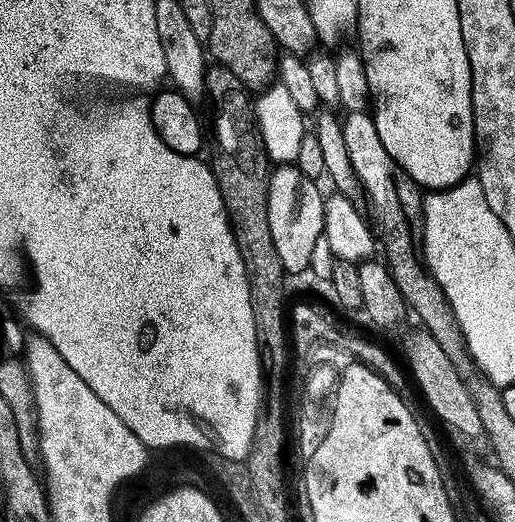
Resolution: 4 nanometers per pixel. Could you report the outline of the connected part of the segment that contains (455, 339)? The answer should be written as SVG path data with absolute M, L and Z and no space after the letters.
M351 111L346 116L342 118L345 151L349 151L349 163L353 163L353 171L357 171L357 179L365 197L367 193L373 229L377 234L381 253L383 249L381 257L393 275L393 283L397 283L401 295L407 301L408 310L414 316L415 313L419 316L418 324L429 335L433 335L437 343L441 343L441 351L449 355L455 368L460 371L466 371L467 368L470 370L473 362L467 356L463 333L459 330L457 319L421 252L424 194L413 178L399 166L395 157L385 151L385 143L381 143L381 135L377 135L374 116L367 111Z

